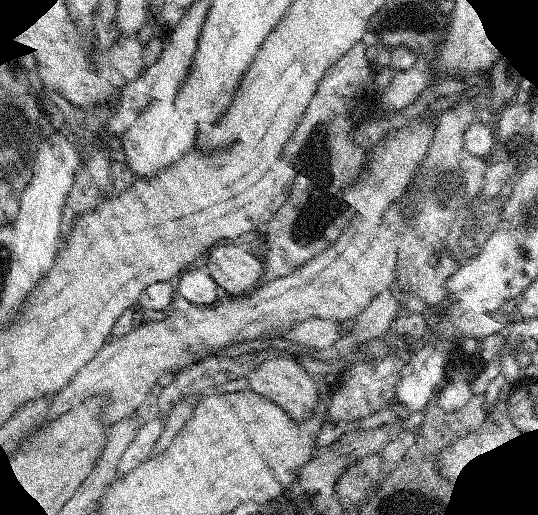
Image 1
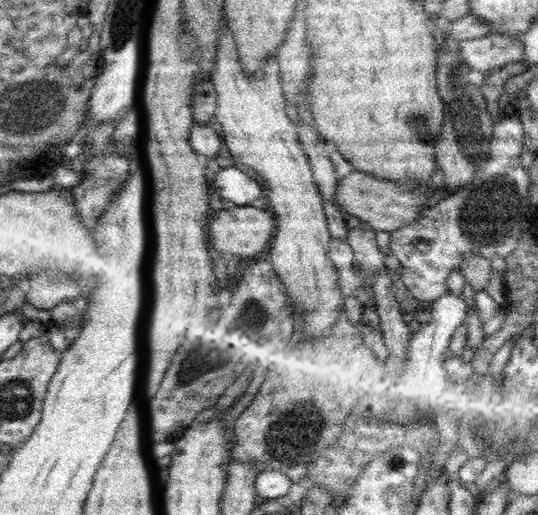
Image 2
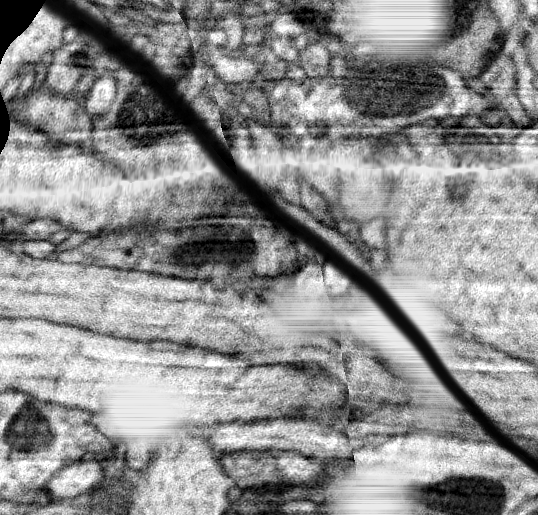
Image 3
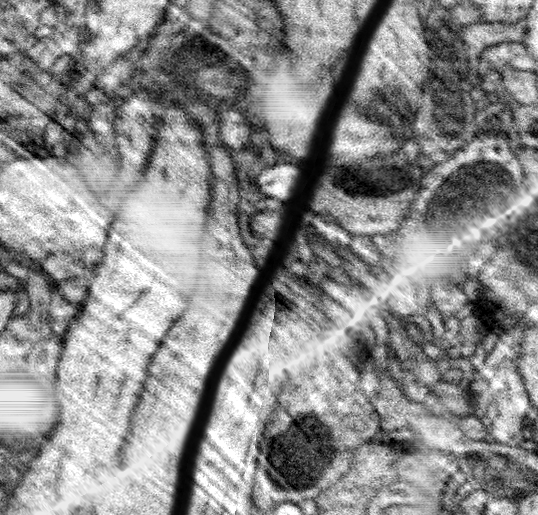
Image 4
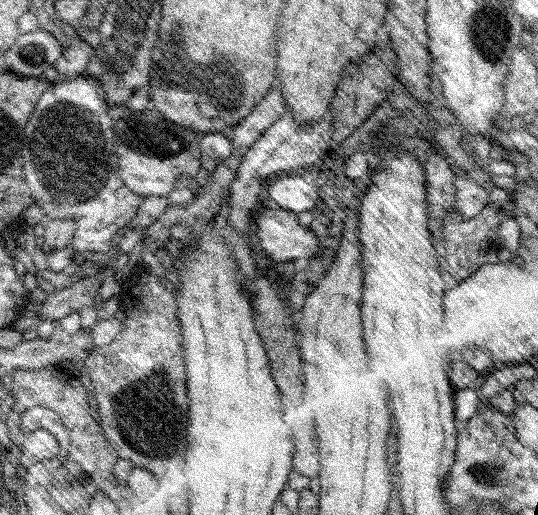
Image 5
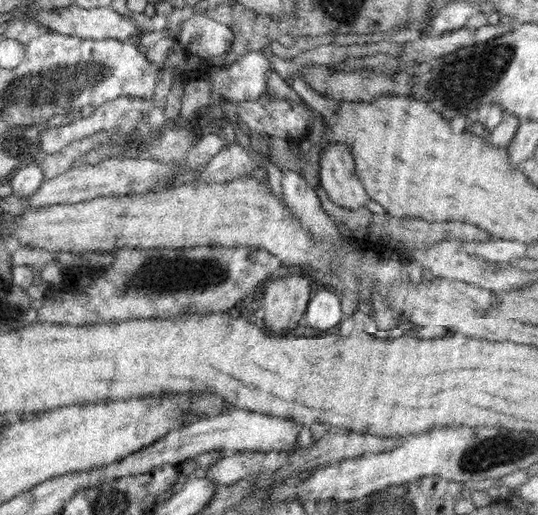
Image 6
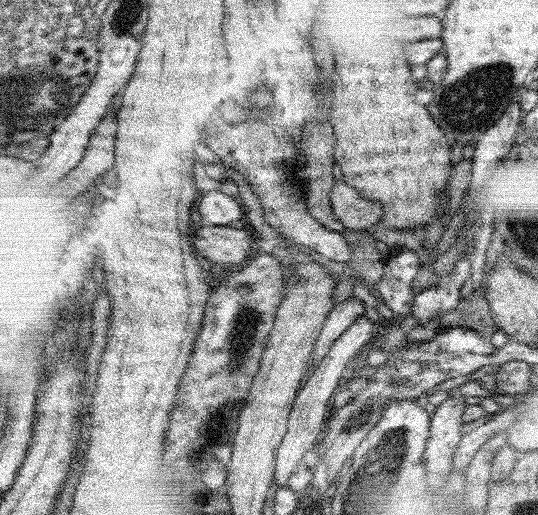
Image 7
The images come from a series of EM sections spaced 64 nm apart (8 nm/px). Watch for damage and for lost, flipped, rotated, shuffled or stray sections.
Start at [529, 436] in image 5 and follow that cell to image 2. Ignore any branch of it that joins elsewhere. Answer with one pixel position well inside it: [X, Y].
[0, 335]

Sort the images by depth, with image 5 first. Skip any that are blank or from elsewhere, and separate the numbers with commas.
5, 4, 3, 2, 1, 6, 7

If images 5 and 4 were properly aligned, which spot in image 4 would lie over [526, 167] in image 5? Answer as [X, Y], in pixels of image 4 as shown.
[50, 69]

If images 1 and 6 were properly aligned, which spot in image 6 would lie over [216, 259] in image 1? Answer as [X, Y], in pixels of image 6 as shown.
[287, 318]

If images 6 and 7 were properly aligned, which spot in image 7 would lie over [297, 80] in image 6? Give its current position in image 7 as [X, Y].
[441, 258]

